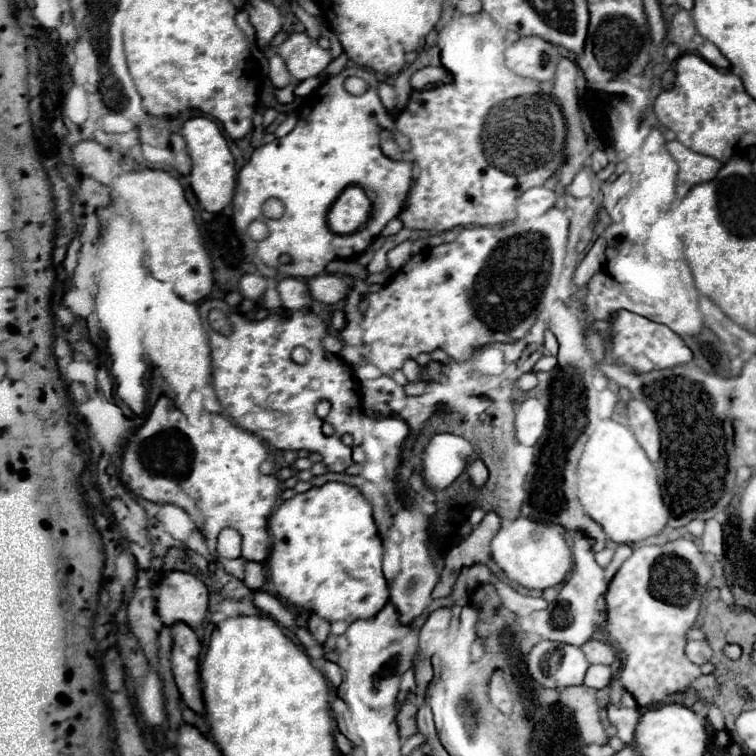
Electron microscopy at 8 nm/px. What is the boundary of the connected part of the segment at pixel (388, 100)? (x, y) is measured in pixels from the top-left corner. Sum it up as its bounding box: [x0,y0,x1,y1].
[377,82,395,116]

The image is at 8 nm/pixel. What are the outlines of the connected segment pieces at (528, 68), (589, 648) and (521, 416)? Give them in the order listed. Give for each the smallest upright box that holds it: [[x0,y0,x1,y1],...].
[[505,36,559,80],[581,640,615,664],[515,398,547,446]]

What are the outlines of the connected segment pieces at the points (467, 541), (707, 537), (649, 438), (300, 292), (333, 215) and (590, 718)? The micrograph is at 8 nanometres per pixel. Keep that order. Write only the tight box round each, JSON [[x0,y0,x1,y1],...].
[[433,512,509,598],[701,520,725,556],[627,400,661,462],[277,278,311,310],[329,186,373,234],[561,686,607,744]]

